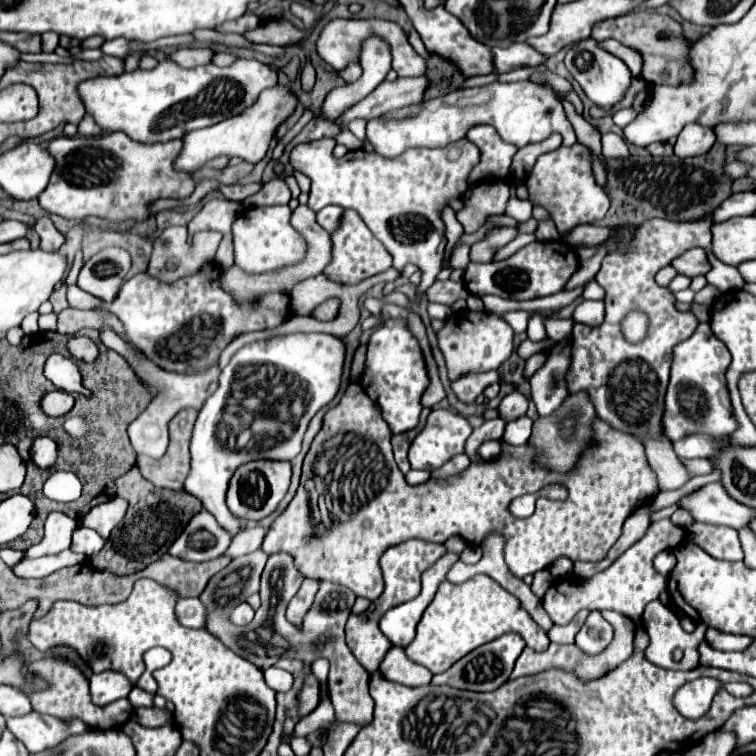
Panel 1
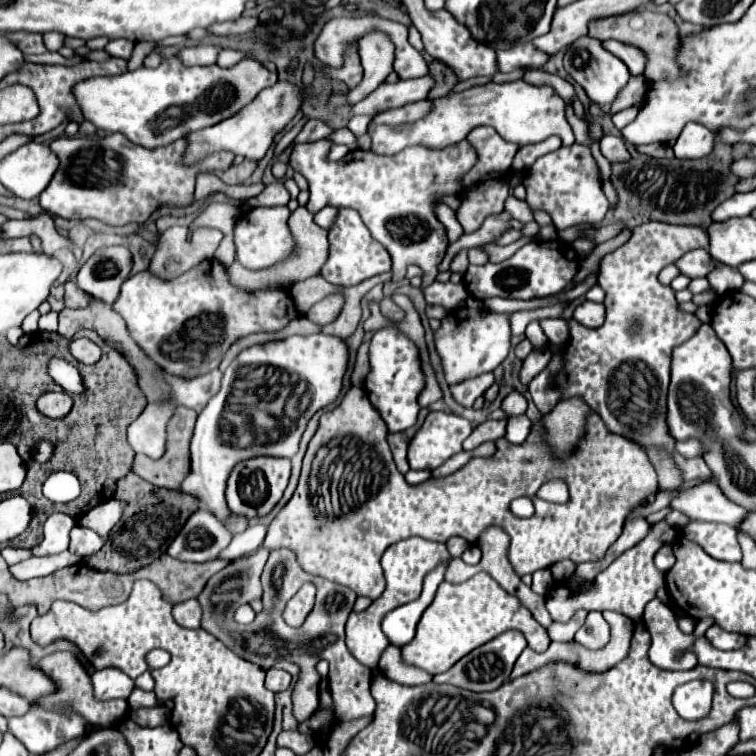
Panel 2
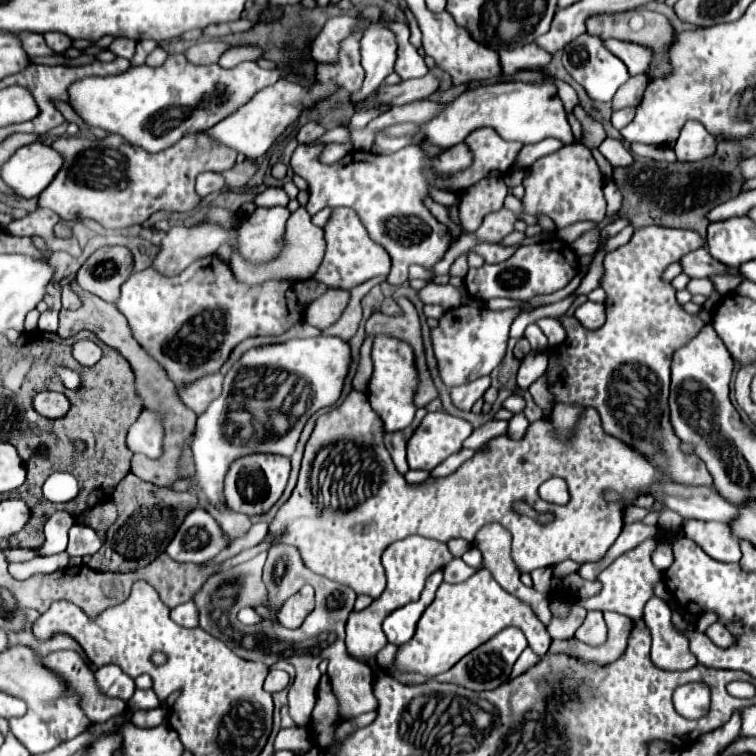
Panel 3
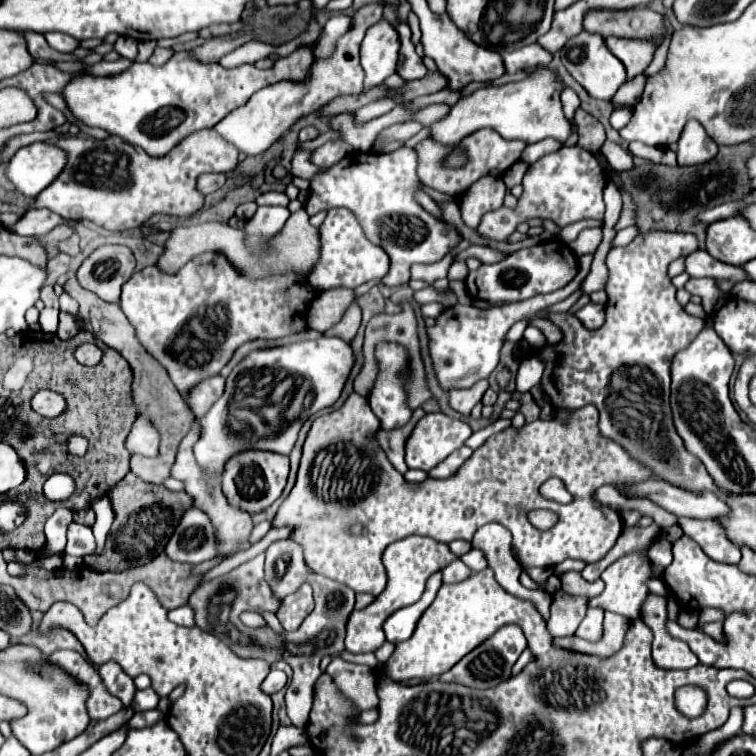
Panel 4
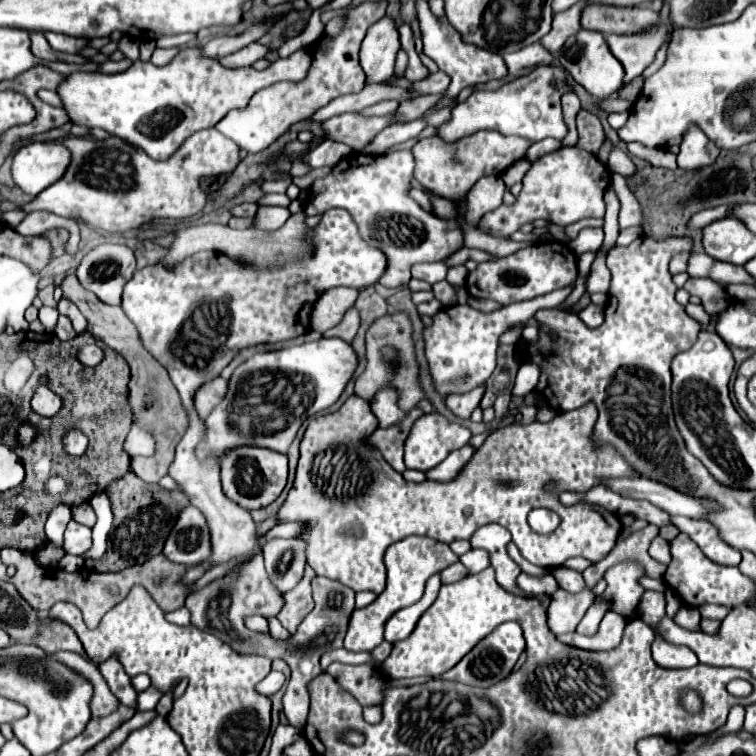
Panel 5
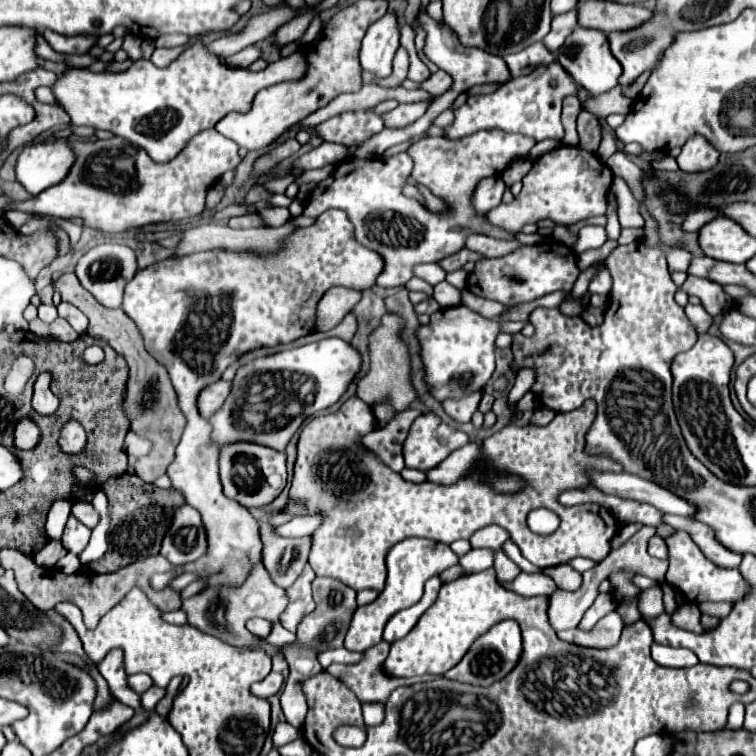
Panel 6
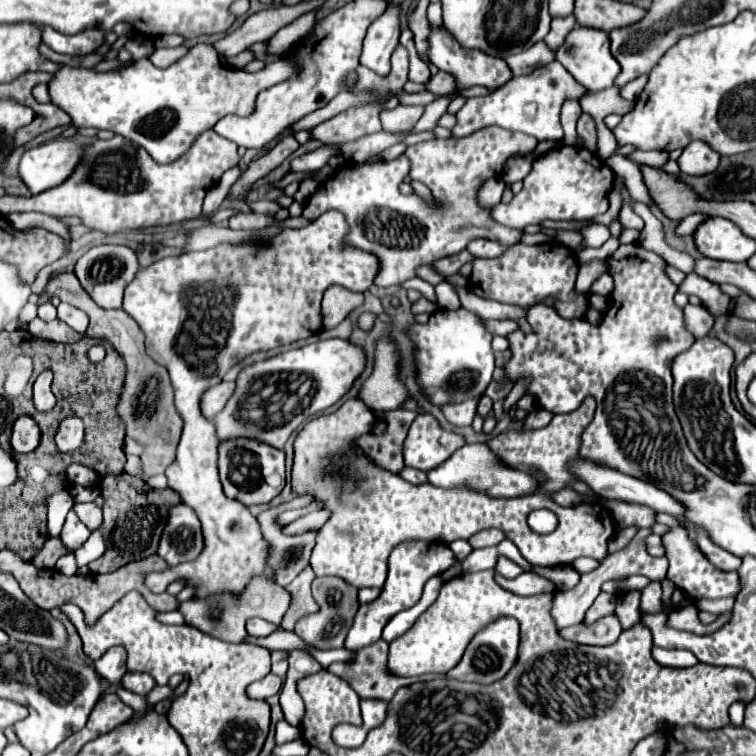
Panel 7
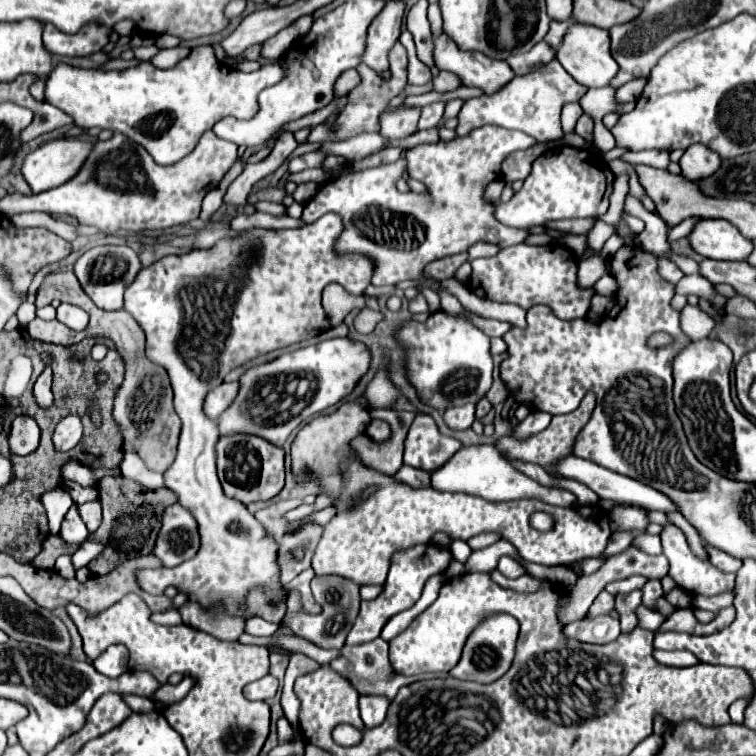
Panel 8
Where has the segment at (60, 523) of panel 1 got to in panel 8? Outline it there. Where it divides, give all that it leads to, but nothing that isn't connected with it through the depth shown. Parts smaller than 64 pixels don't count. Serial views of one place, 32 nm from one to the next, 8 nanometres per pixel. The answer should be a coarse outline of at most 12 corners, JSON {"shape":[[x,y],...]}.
{"shape":[[64,488],[46,492],[50,534],[60,532],[60,524],[74,504]]}

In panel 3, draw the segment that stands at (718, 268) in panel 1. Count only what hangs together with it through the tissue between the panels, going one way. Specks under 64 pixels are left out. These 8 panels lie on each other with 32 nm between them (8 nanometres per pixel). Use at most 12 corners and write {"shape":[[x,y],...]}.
{"shape":[[740,274],[710,276],[718,294],[734,292],[744,280]]}

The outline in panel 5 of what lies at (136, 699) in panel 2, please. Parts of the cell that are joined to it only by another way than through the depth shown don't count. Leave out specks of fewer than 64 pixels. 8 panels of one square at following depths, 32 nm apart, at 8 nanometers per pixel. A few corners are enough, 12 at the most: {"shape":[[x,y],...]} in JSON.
{"shape":[[148,688],[138,694],[136,710],[154,710],[160,692]]}

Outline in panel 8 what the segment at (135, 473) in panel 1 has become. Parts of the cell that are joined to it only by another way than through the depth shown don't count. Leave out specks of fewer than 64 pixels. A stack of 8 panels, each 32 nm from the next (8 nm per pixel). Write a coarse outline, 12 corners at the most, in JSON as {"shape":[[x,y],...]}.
{"shape":[[134,480],[98,482],[104,520],[92,534],[104,552],[88,564],[108,574],[152,554],[168,488]]}

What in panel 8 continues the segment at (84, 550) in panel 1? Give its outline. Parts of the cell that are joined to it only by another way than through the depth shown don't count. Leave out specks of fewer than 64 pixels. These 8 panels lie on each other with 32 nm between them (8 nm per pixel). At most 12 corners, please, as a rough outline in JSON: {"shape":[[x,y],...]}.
{"shape":[[76,504],[68,510],[60,536],[66,544],[82,544],[90,536]]}

